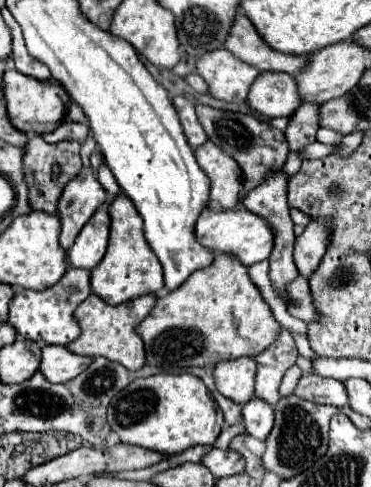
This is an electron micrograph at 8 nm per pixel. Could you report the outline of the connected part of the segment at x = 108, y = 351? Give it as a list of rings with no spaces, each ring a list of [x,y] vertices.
[[[90,295],[86,301],[82,301],[78,305],[78,309],[74,311],[74,317],[82,329],[80,337],[68,345],[70,351],[74,351],[76,355],[86,355],[86,357],[106,357],[114,363],[124,365],[130,371],[136,371],[144,365],[146,355],[144,355],[144,347],[142,347],[142,339],[138,339],[138,335],[134,333],[134,327],[152,311],[156,303],[154,295],[144,295],[132,301],[126,301],[122,305],[108,305],[104,301],[100,301],[96,295]]]

